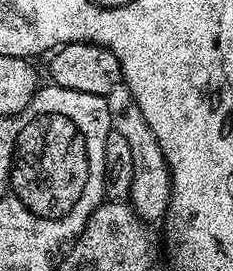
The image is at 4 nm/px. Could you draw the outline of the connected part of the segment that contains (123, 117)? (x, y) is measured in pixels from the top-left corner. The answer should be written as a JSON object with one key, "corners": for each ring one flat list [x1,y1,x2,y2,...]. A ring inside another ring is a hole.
{"corners":[[122,85,111,89,111,93,105,96,105,100,107,109,111,113,113,130,121,133,131,145,131,154,134,158,134,179,131,181,128,202,139,218,150,225,156,224,156,219,161,221,166,218,169,200,173,197,169,166,163,157,163,149,159,149,159,141,155,133,151,133,151,125,143,121,143,113,139,113,139,105,128,87]]}

